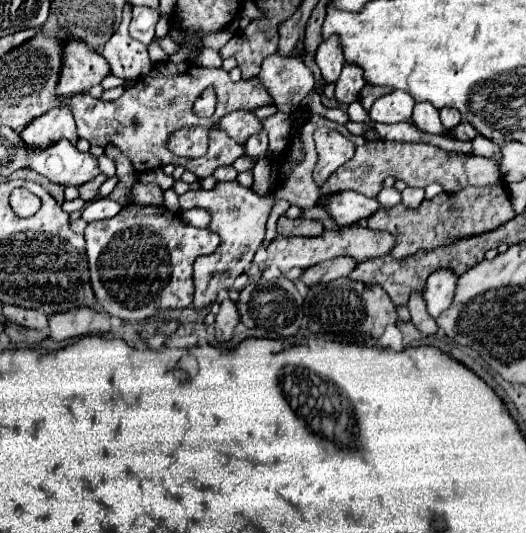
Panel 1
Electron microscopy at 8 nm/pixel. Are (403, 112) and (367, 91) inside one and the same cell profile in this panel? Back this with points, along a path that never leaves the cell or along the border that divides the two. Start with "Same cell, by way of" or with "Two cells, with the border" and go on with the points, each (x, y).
Two cells, with the border (369, 113), (374, 102), (382, 96), (391, 94), (393, 89)

